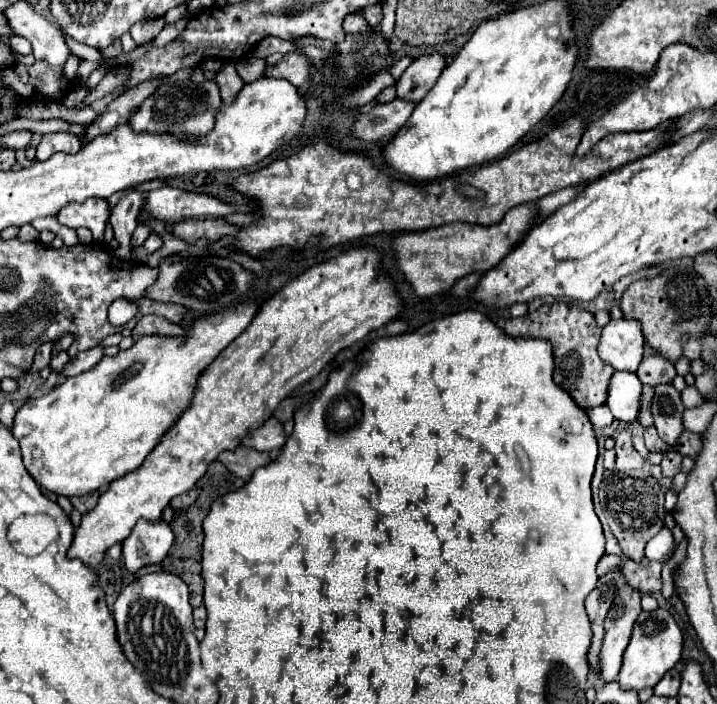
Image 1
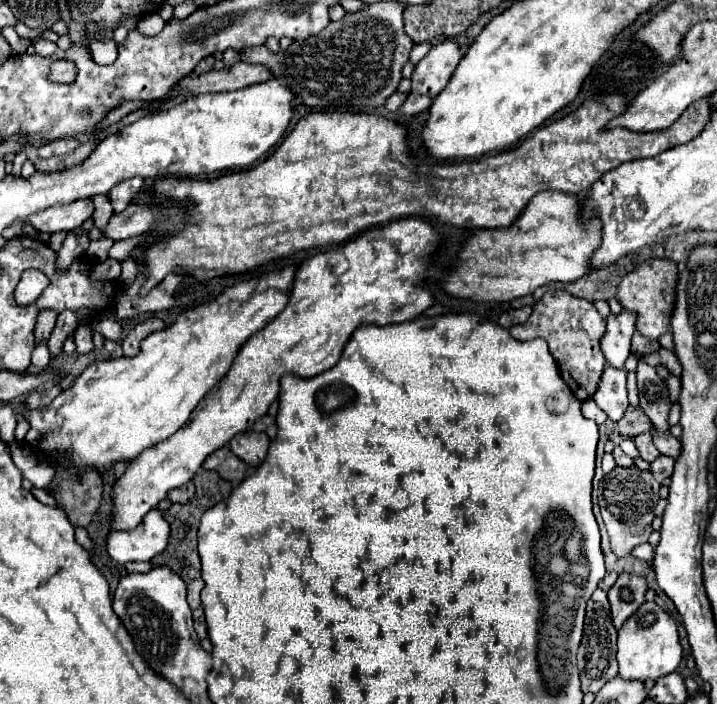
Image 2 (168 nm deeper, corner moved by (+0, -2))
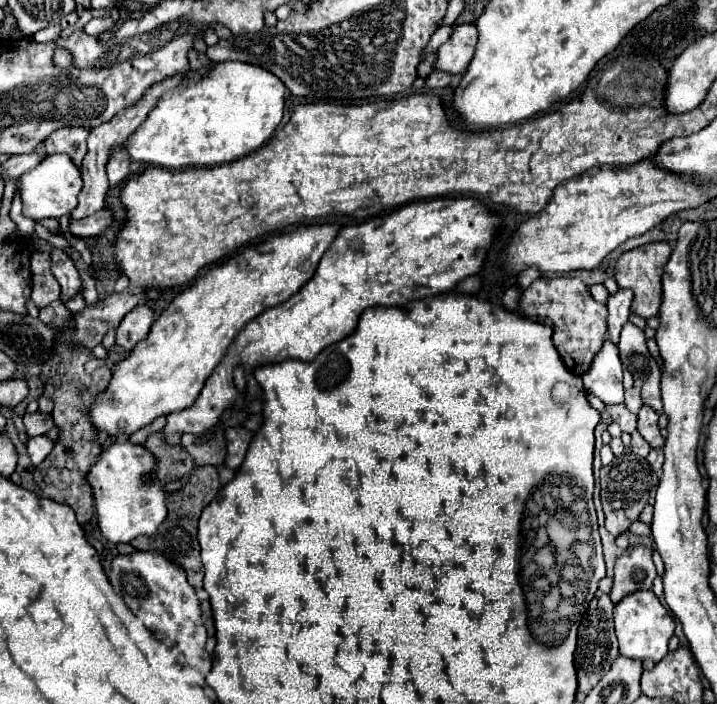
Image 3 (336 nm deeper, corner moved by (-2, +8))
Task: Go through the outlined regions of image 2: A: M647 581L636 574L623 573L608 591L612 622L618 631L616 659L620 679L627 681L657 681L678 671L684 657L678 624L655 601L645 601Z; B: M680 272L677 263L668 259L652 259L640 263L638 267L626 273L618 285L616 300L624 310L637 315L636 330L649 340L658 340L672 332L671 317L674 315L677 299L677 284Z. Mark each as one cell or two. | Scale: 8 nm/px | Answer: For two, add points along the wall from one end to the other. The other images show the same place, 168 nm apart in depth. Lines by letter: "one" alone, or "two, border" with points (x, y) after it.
A: two, border (645, 602), (630, 617), (618, 631)
B: one

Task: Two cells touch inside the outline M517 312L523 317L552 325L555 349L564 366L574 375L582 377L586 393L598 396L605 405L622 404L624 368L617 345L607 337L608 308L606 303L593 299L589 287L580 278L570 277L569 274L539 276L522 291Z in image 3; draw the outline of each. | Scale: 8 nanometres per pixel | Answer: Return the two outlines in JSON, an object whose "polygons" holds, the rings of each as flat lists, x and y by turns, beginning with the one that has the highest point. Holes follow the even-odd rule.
{"polygons":[[[569,274,539,276,529,288,522,291,517,312,523,317,552,325,552,341,557,353,564,366,579,377,589,370,593,358,607,337,606,303,594,300,589,287,580,278,570,277]],[[605,337,601,349,593,358,589,370,582,376,586,393,594,394,604,404,622,404,624,368,620,362,617,345]]]}

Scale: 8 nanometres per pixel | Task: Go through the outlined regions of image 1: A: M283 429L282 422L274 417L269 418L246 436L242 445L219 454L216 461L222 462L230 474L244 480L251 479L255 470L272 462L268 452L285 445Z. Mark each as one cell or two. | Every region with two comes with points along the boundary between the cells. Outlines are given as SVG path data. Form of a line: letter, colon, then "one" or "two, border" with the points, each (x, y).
A: two, border (241, 445), (254, 448), (267, 452)

